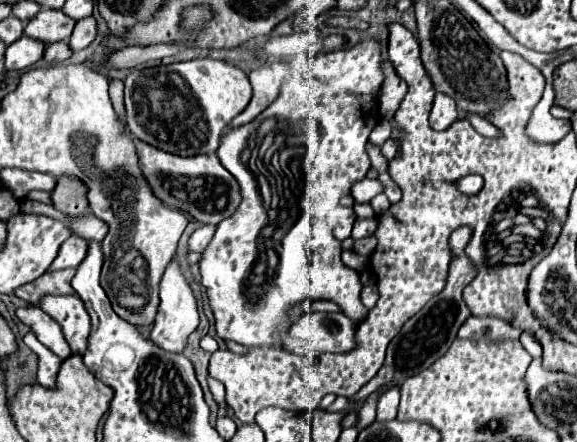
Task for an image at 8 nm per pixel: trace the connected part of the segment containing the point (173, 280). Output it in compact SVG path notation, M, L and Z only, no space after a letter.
M171 260L171 264L167 266L165 274L163 274L163 280L161 280L161 306L159 306L159 312L157 312L157 318L155 318L155 324L153 324L153 330L149 334L149 340L167 350L167 352L175 352L175 354L181 354L187 346L187 338L189 334L197 328L199 324L199 314L197 314L197 300L187 284L187 280L183 278L181 270L179 270L179 264L175 260Z

